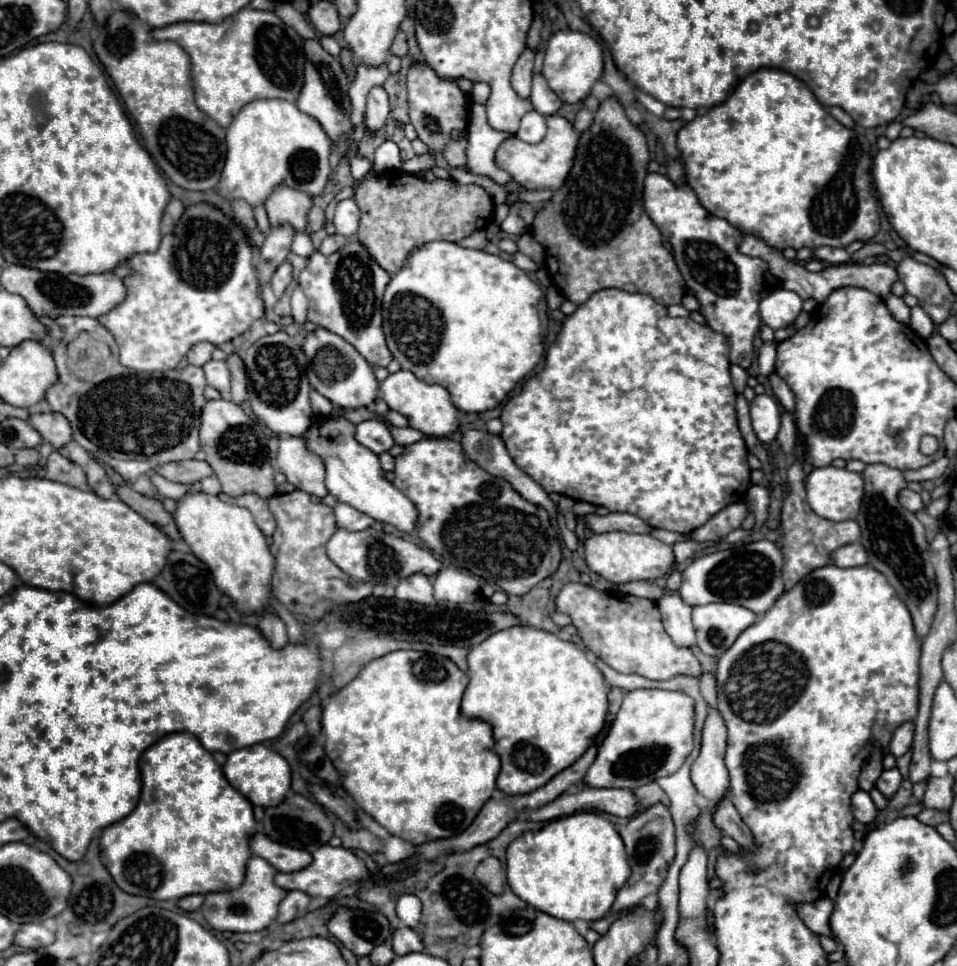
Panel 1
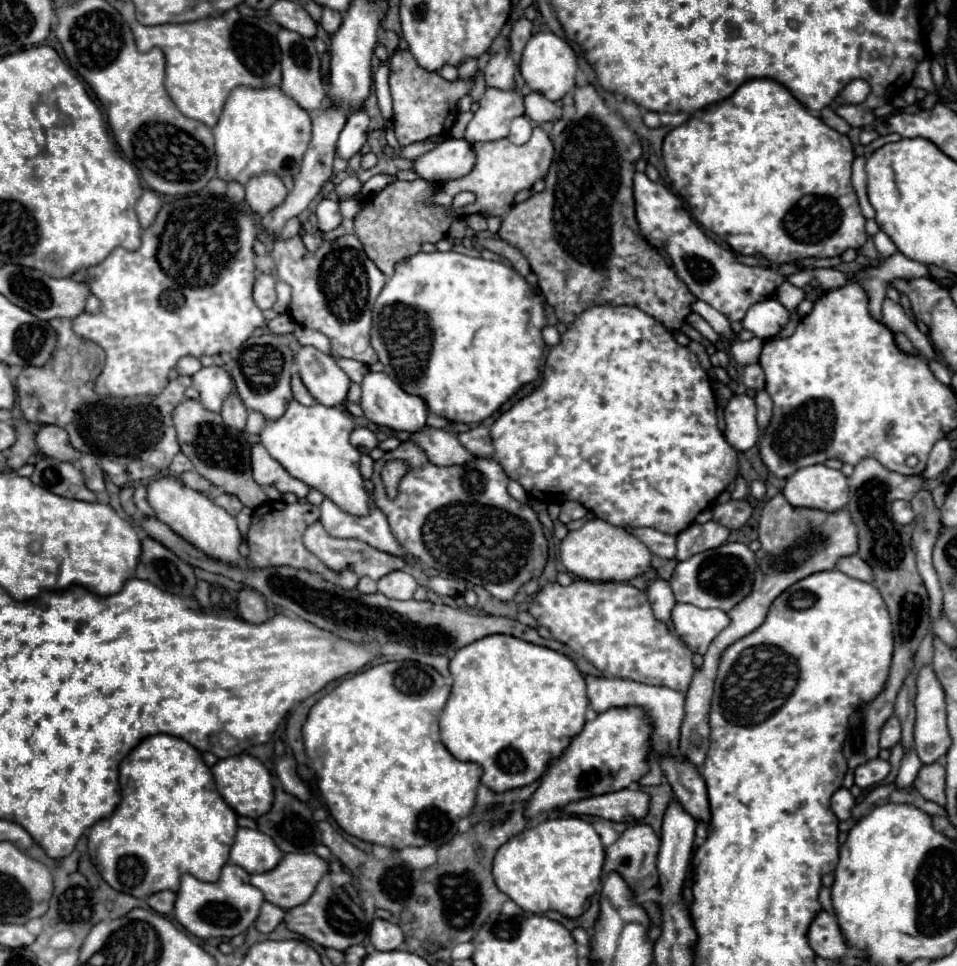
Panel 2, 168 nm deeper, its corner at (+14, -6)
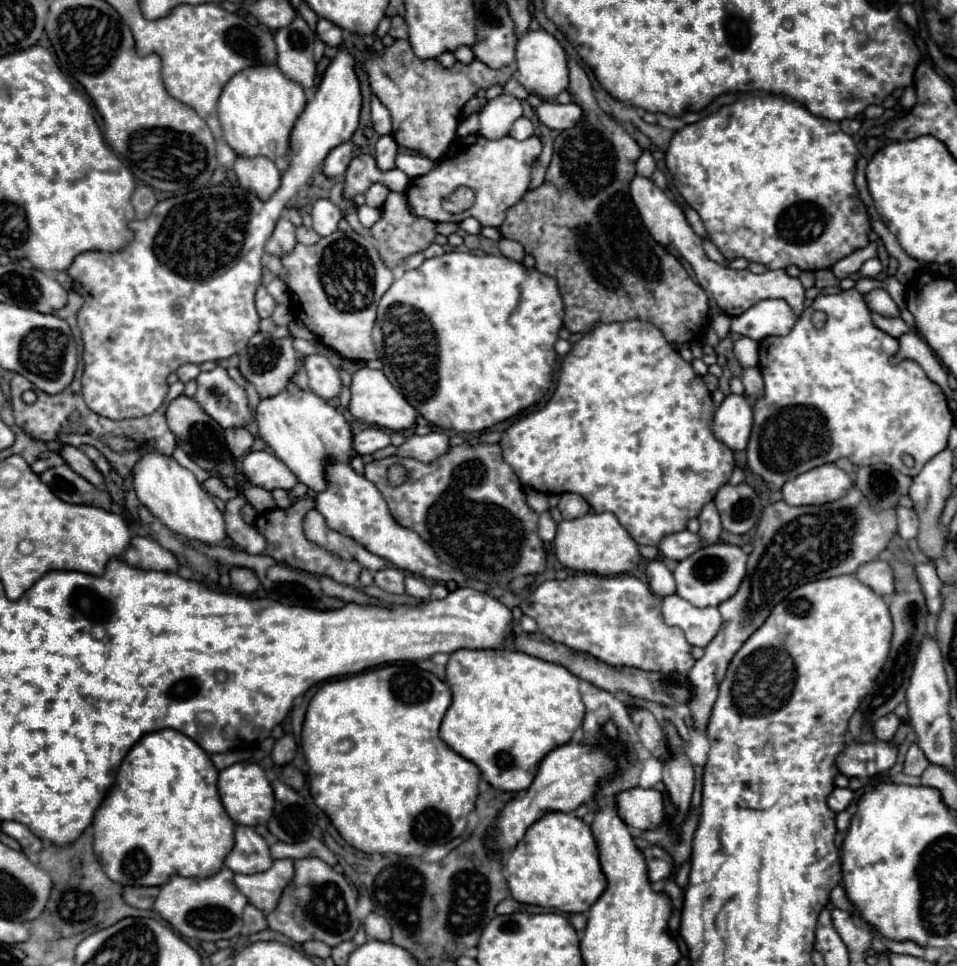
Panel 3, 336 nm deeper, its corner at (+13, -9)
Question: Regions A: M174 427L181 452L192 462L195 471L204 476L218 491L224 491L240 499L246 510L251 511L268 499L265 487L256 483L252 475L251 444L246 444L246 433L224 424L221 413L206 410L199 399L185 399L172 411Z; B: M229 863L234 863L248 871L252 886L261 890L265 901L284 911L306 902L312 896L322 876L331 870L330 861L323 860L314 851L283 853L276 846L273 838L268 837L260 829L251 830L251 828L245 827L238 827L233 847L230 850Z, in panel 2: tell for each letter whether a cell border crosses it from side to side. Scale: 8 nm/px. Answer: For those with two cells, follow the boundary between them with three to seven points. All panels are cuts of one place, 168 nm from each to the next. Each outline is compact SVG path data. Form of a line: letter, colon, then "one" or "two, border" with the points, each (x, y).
A: one
B: two, border (284, 853), (271, 869), (250, 875)

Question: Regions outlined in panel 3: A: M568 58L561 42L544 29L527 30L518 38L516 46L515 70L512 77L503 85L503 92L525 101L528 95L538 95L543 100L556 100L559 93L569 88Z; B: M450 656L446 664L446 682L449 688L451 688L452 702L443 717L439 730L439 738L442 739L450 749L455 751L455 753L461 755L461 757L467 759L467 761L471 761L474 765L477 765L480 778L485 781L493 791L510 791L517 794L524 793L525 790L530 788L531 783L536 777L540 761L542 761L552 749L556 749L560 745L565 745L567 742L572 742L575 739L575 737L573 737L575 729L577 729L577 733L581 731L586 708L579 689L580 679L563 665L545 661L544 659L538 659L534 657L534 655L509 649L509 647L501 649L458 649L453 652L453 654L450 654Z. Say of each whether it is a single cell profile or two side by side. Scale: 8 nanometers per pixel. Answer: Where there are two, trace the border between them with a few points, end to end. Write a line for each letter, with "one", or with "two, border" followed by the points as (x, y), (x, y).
A: two, border (515, 69), (519, 84), (529, 94)
B: one

